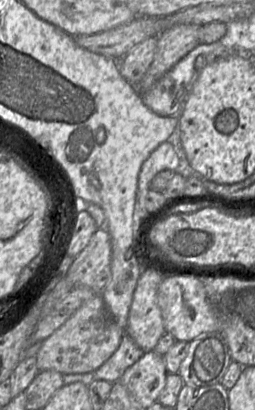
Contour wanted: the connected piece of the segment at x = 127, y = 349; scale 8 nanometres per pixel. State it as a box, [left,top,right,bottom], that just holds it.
[63,332,144,386]

